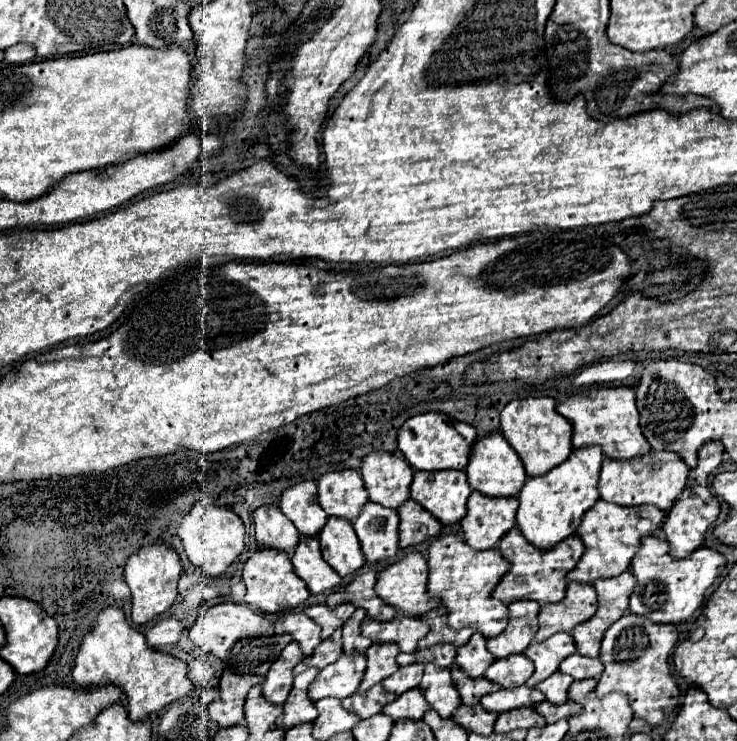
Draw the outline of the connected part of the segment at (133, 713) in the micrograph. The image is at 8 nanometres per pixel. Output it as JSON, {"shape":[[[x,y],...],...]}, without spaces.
{"shape":[[[112,605],[104,607],[98,613],[96,625],[90,633],[84,635],[72,669],[72,677],[80,687],[100,687],[108,683],[122,687],[128,697],[128,715],[134,721],[160,711],[162,707],[180,697],[186,697],[192,691],[188,665],[172,655],[158,653],[148,647],[144,633],[140,633],[126,621],[126,615],[120,607]]]}

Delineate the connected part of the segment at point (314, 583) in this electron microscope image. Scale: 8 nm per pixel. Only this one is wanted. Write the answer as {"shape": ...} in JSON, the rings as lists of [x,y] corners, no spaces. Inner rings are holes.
{"shape":[[[300,539],[300,543],[294,549],[292,565],[296,575],[304,579],[310,593],[322,593],[326,589],[334,589],[340,585],[342,577],[336,575],[336,571],[322,559],[320,551],[320,539]]]}

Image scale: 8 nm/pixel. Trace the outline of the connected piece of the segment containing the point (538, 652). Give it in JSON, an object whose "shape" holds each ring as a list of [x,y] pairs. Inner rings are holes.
{"shape":[[[570,633],[552,635],[552,639],[546,639],[542,643],[532,643],[524,655],[530,657],[536,665],[534,675],[526,681],[528,687],[536,687],[540,681],[548,679],[554,671],[558,671],[558,665],[576,651],[574,639]]]}

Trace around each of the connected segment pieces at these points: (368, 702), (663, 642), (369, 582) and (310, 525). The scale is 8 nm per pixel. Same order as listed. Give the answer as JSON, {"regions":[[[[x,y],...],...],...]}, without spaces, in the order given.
{"regions":[[[[378,683],[376,687],[368,689],[368,691],[356,691],[348,699],[342,699],[342,705],[348,711],[356,713],[360,719],[368,719],[368,717],[380,713],[382,707],[386,703],[392,703],[394,699],[396,699],[396,695],[392,695],[390,691],[384,691],[384,685]]],[[[626,613],[612,627],[608,627],[600,659],[604,671],[600,675],[596,695],[604,697],[612,691],[622,691],[630,697],[630,705],[636,717],[642,717],[650,725],[660,725],[680,701],[680,687],[670,671],[670,655],[678,641],[678,631],[670,623],[648,623],[638,615]]],[[[362,571],[358,573],[342,591],[344,601],[342,603],[352,603],[356,607],[364,607],[368,611],[370,619],[378,619],[378,621],[388,621],[396,615],[396,611],[392,611],[392,607],[388,607],[386,603],[380,603],[380,599],[376,599],[376,571]]],[[[302,481],[284,489],[280,497],[280,509],[304,537],[318,535],[328,521],[328,515],[320,511],[320,503],[316,503],[314,481]]]]}

